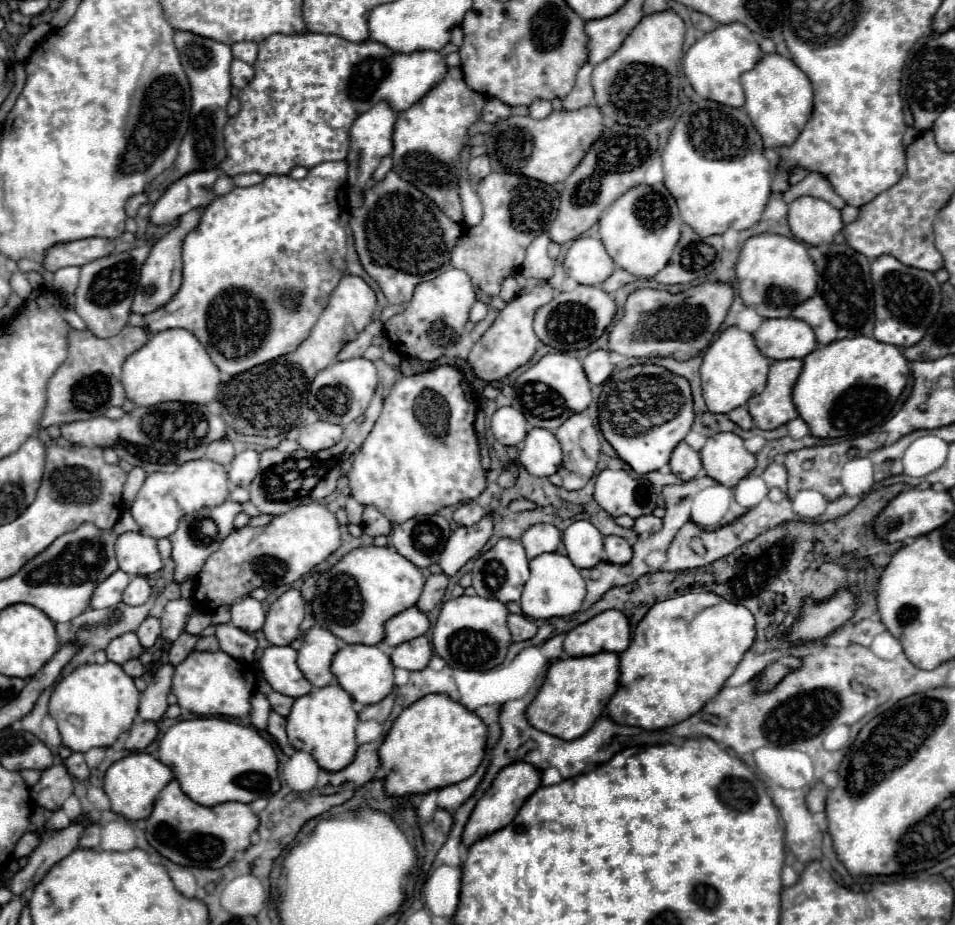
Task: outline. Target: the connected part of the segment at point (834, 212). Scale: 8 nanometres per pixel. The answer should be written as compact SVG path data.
M801 196L793 200L789 204L787 222L793 236L811 246L833 242L843 228L839 210L813 196Z

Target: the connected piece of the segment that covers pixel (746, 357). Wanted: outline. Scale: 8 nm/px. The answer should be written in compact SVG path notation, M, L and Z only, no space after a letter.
M731 326L719 334L719 338L705 350L701 364L701 386L703 398L713 414L727 414L733 408L747 404L751 396L757 396L765 390L769 360L757 350L753 336L749 332Z

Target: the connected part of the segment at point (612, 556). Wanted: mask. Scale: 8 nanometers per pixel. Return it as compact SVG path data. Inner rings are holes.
M605 536L605 556L611 564L627 564L631 560L631 544L619 536Z

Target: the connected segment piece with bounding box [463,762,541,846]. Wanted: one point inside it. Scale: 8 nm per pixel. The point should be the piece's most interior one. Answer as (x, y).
(515, 783)

